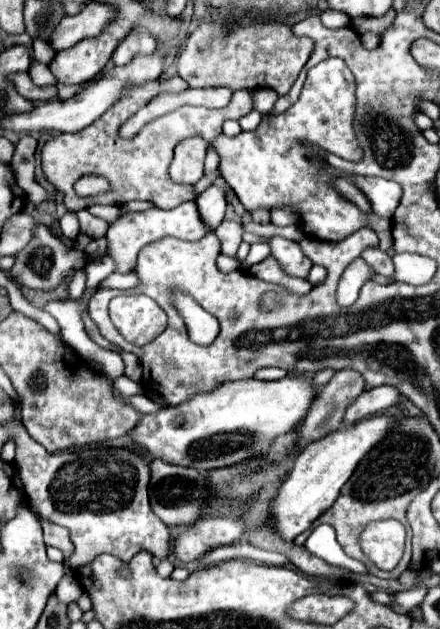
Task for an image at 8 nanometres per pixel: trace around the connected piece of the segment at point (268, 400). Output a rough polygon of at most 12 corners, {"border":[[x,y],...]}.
{"border":[[310,379],[226,381],[144,415],[138,451],[200,471],[292,431]]}

